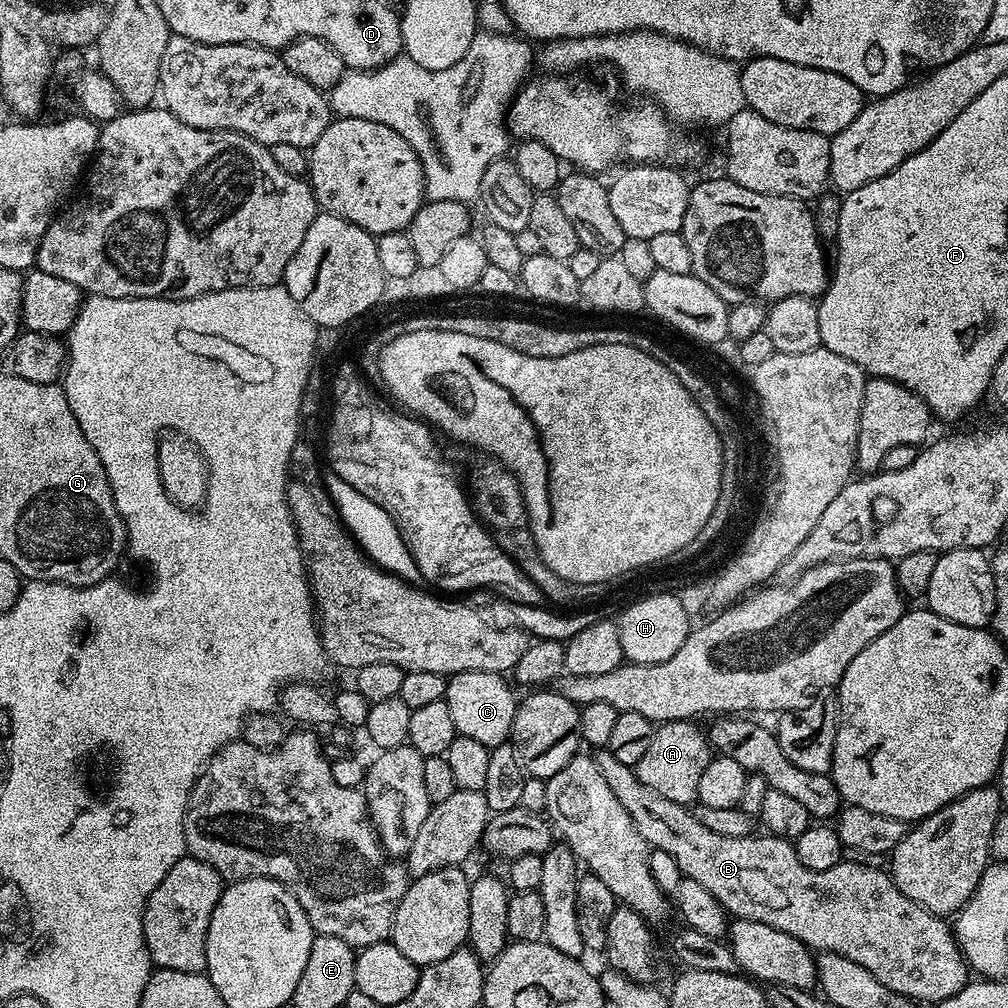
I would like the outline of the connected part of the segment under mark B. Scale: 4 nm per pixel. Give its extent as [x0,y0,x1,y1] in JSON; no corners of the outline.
[594,750,970,1006]

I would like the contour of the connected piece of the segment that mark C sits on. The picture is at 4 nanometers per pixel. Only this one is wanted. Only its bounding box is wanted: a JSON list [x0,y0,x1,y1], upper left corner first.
[444,672,518,750]

